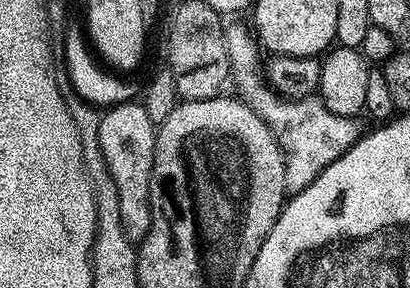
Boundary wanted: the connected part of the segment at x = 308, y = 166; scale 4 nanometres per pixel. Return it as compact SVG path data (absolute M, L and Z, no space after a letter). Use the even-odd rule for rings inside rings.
M241 26L225 30L231 82L241 89L240 97L271 128L285 158L285 189L294 195L307 188L326 168L335 164L339 156L349 151L363 137L363 129L357 118L331 112L331 108L322 104L320 97L286 100L274 93L263 77L263 58L261 62L258 39L250 31L249 34Z

